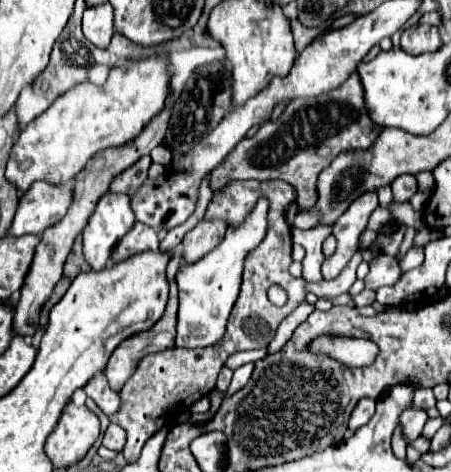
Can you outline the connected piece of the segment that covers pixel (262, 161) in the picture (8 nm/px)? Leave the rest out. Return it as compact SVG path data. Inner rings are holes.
M354 71L346 83L338 89L314 97L314 99L296 99L292 101L278 121L264 123L258 133L250 139L240 141L236 149L210 173L210 187L220 189L226 181L232 179L282 179L296 187L298 205L312 207L318 197L318 175L326 169L340 151L346 149L368 149L376 137L382 133L378 125L372 125L368 109L364 103L364 89L358 73Z

